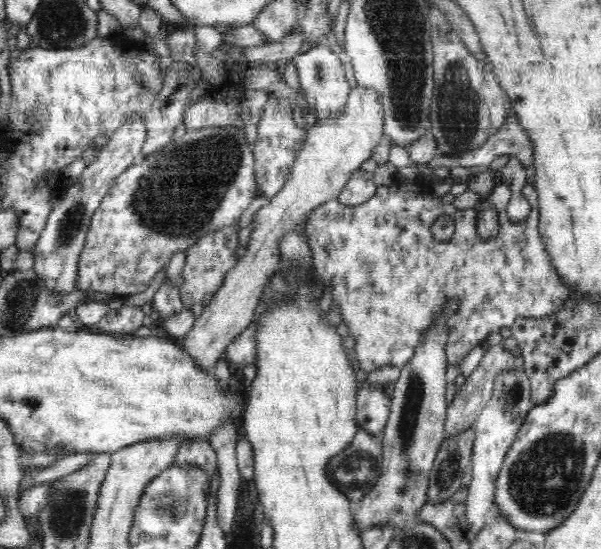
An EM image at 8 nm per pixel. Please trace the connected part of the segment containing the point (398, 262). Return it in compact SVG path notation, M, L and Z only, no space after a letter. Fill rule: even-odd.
M499 182L487 196L485 201L498 211L500 225L498 234L490 240L478 236L479 210L476 207L460 210L452 203L442 203L436 194L416 196L416 192L398 186L379 185L374 196L353 207L342 205L337 198L318 205L306 222L306 242L311 248L314 275L326 287L333 288L332 304L338 306L342 322L348 323L349 336L354 339L352 356L356 370L368 374L382 366L397 366L401 370L413 358L425 330L438 315L442 315L448 325L448 342L444 344L448 365L460 365L473 348L486 345L498 336L501 328L511 327L517 318L548 316L562 308L572 292L568 292L568 287L560 280L543 246L538 230L538 191L534 185L527 184L522 194L532 211L519 222L512 222L507 216L507 205L512 196L510 187ZM440 216L450 216L456 225L447 241L436 241L430 232L430 227ZM452 299L459 304L456 313L445 310Z

